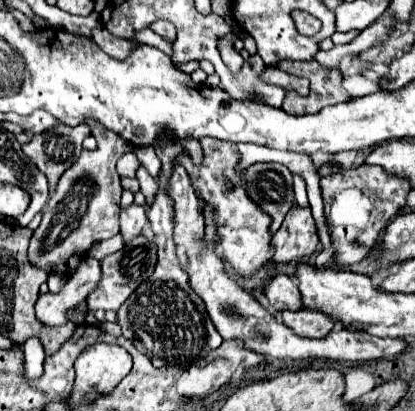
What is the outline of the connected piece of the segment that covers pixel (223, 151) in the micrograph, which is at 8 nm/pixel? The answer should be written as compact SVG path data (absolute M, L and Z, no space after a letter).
M202 139L200 141L202 149L204 149L204 163L200 167L196 167L192 163L192 159L188 157L188 153L180 153L176 157L174 163L182 163L186 167L186 171L190 173L192 185L198 187L202 191L202 197L206 199L206 203L210 203L216 209L216 219L218 219L218 233L222 237L222 253L224 259L230 263L230 267L250 279L268 259L270 259L270 217L260 211L250 197L246 195L244 189L244 179L240 175L240 171L234 171L234 165L238 163L238 149L234 143L226 143L226 141L218 141L218 139Z

